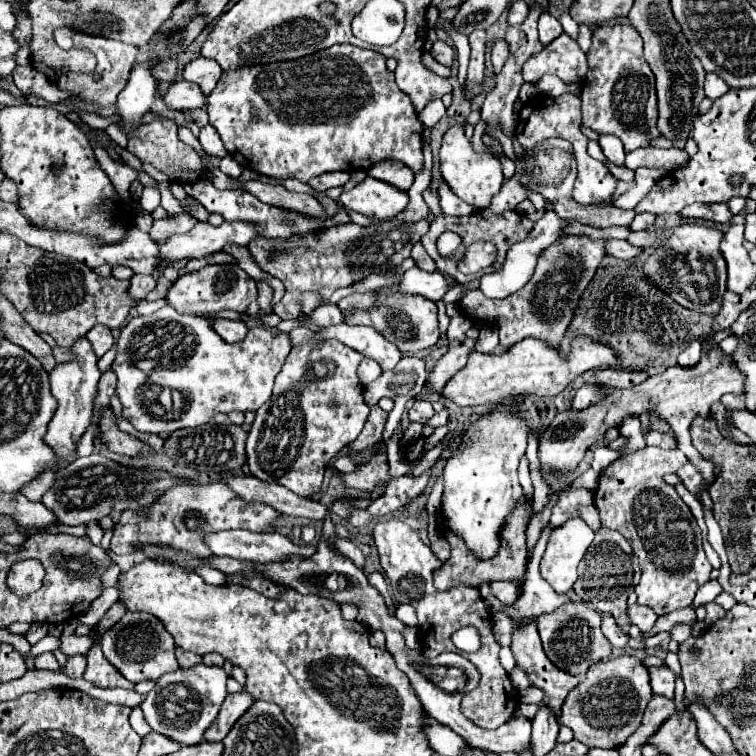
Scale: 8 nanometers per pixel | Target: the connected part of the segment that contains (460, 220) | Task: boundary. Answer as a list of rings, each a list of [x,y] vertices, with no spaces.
[[[476,210],[476,212],[472,212],[470,216],[438,216],[438,218],[434,218],[432,224],[430,224],[430,230],[426,232],[426,236],[420,238],[420,242],[424,244],[424,248],[426,248],[426,252],[432,256],[432,260],[438,264],[438,270],[440,270],[440,272],[448,272],[458,284],[468,286],[472,280],[476,280],[476,276],[464,275],[462,272],[458,272],[458,262],[460,262],[460,254],[462,254],[462,250],[456,252],[454,258],[444,258],[444,256],[440,256],[438,250],[436,250],[436,238],[438,238],[442,232],[450,230],[450,232],[460,234],[462,240],[464,240],[464,248],[468,248],[470,244],[474,244],[474,242],[478,242],[478,240],[492,242],[498,251],[494,264],[494,268],[498,269],[505,260],[508,248],[510,248],[512,244],[516,244],[516,242],[526,240],[526,236],[530,234],[530,228],[532,228],[532,220],[526,218],[526,216],[520,214],[520,212],[494,214],[494,212],[488,212],[488,210]]]

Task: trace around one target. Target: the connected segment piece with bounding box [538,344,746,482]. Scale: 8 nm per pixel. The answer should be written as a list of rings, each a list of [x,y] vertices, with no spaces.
[[[714,344],[708,352],[702,354],[700,362],[696,366],[672,366],[664,374],[652,376],[646,382],[616,390],[612,396],[608,396],[604,402],[590,406],[586,410],[564,410],[560,412],[560,418],[552,422],[538,438],[538,458],[542,464],[542,476],[544,480],[550,480],[554,476],[566,476],[572,474],[578,466],[578,462],[584,458],[584,452],[604,436],[606,428],[618,426],[626,414],[640,414],[646,408],[654,410],[658,408],[658,414],[666,418],[676,434],[680,450],[688,456],[688,460],[698,468],[700,476],[706,476],[706,480],[714,482],[714,464],[700,456],[700,452],[690,442],[690,424],[696,414],[706,416],[710,412],[710,406],[718,402],[724,394],[744,396],[746,394],[746,376],[738,372],[738,366],[734,364],[732,356],[722,352],[718,344]]]

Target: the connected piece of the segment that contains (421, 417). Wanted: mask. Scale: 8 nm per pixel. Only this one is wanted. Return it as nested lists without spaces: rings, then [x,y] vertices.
[[[416,400],[414,406],[408,410],[408,416],[410,416],[410,420],[414,420],[414,422],[426,422],[426,420],[433,415],[434,409],[432,402],[428,402],[428,400]]]

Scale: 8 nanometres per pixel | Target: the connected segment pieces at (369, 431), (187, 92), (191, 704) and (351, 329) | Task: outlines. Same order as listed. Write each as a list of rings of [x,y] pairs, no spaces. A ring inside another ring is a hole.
[[[374,406],[370,410],[370,416],[364,424],[364,430],[360,432],[358,440],[354,440],[354,444],[350,444],[348,448],[354,452],[354,454],[360,454],[362,450],[366,450],[368,446],[372,446],[380,436],[382,436],[382,430],[384,430],[384,424],[388,418],[388,412],[384,412],[380,406]]]
[[[178,80],[178,82],[172,82],[172,86],[168,88],[164,102],[172,110],[194,110],[206,104],[206,94],[198,88],[198,84]]]
[[[204,662],[194,664],[194,668],[178,668],[168,672],[156,682],[156,688],[148,692],[140,704],[146,722],[154,732],[170,736],[172,740],[184,744],[198,744],[204,740],[204,730],[218,716],[220,704],[226,698],[228,674],[222,666],[206,666]]]
[[[340,322],[336,326],[318,330],[316,336],[318,340],[336,338],[344,342],[346,346],[364,354],[366,358],[374,358],[382,366],[382,370],[392,370],[396,362],[402,358],[400,350],[394,344],[386,342],[386,338],[370,326],[348,326],[346,322]]]

